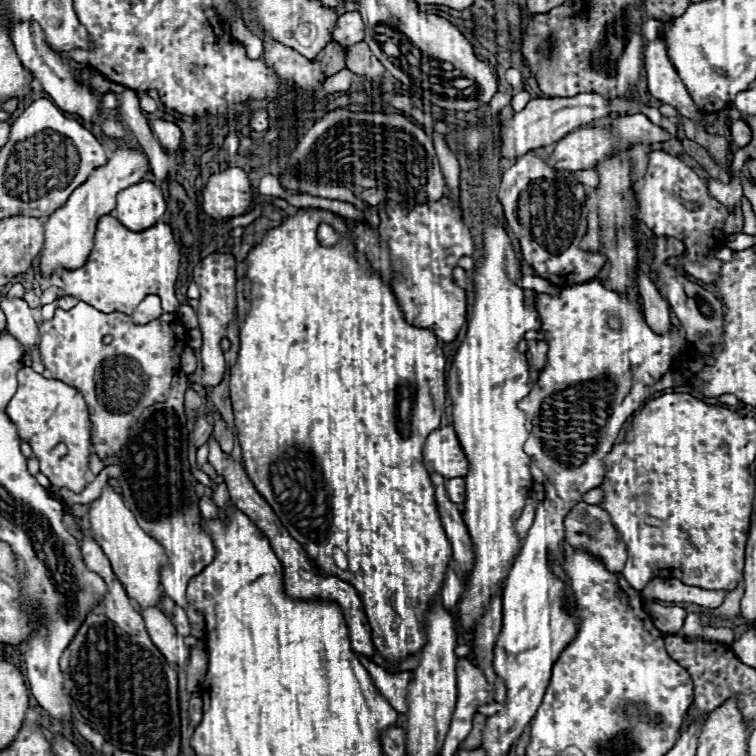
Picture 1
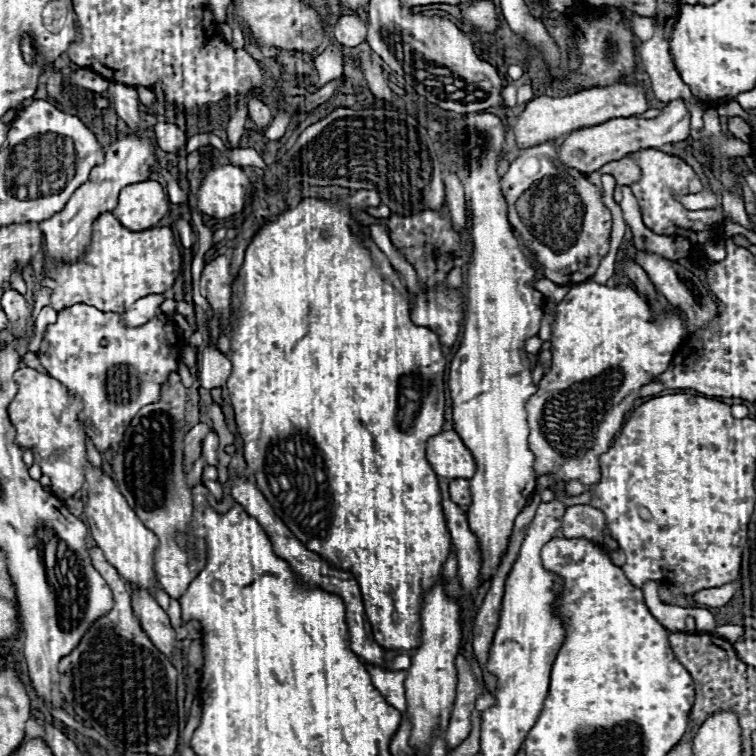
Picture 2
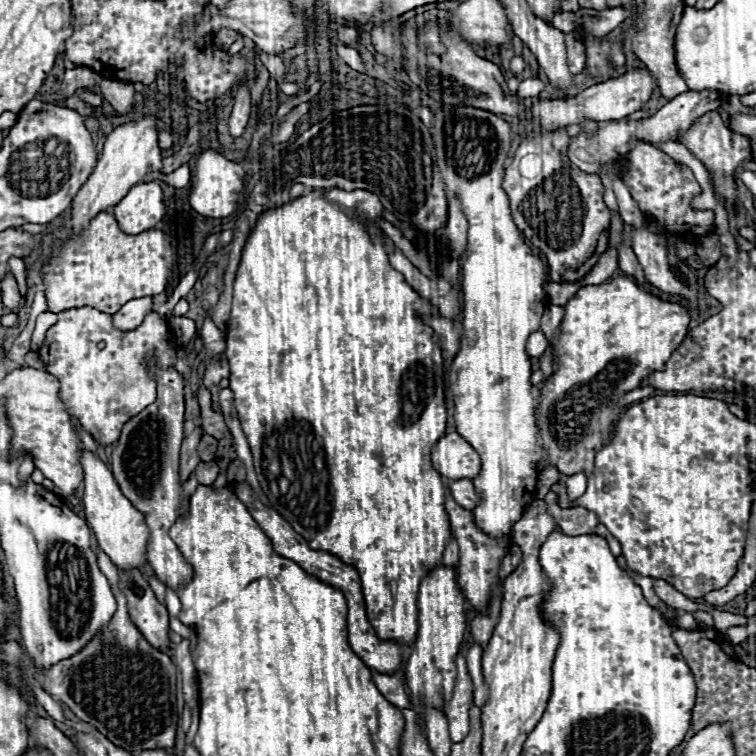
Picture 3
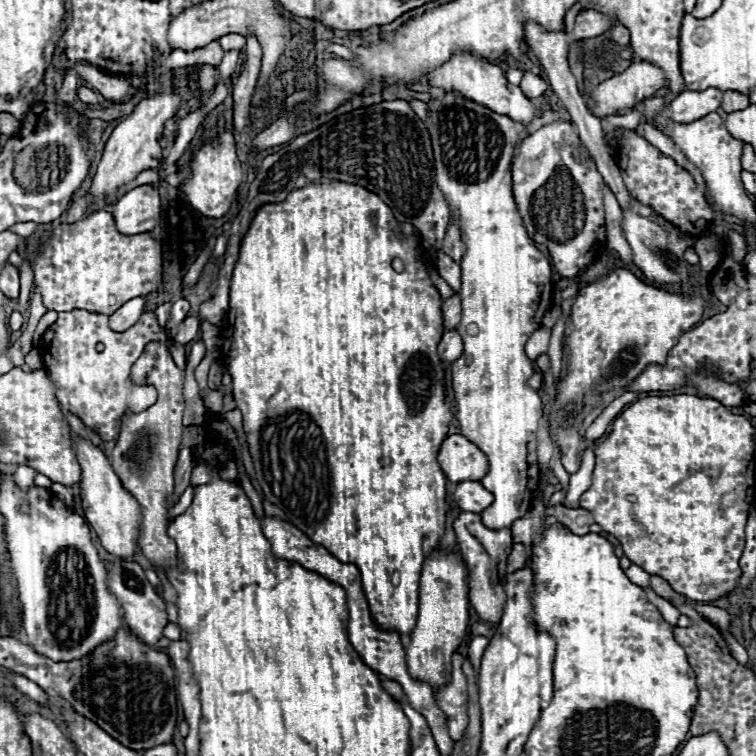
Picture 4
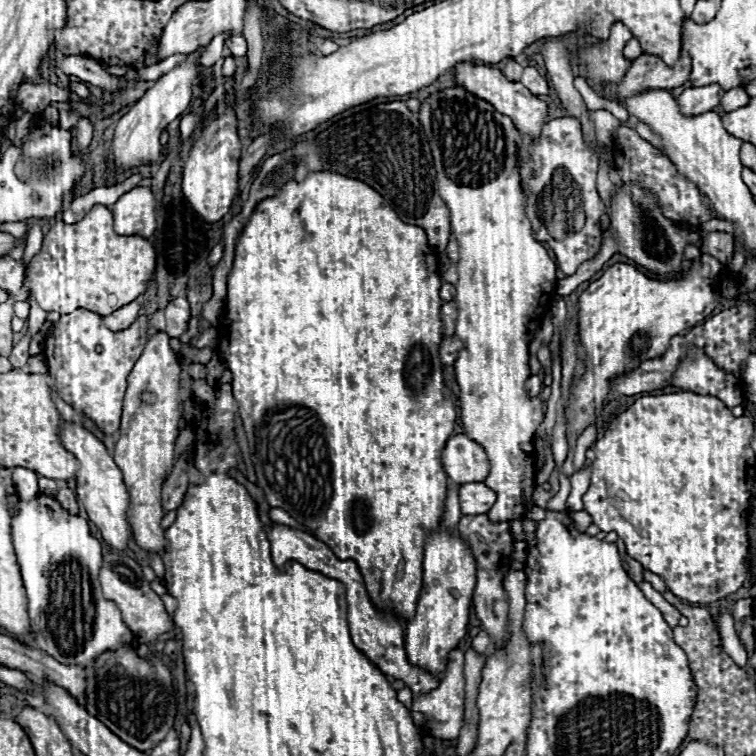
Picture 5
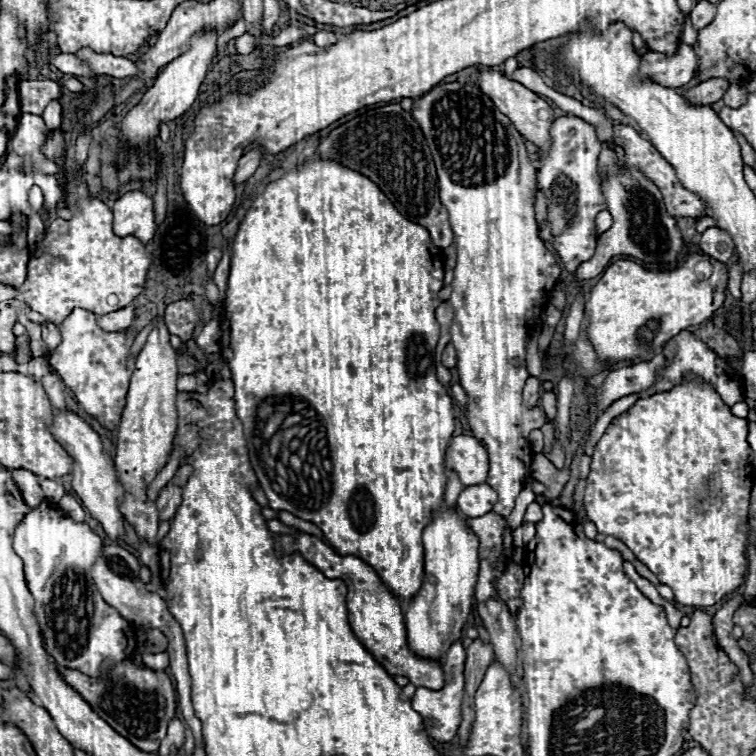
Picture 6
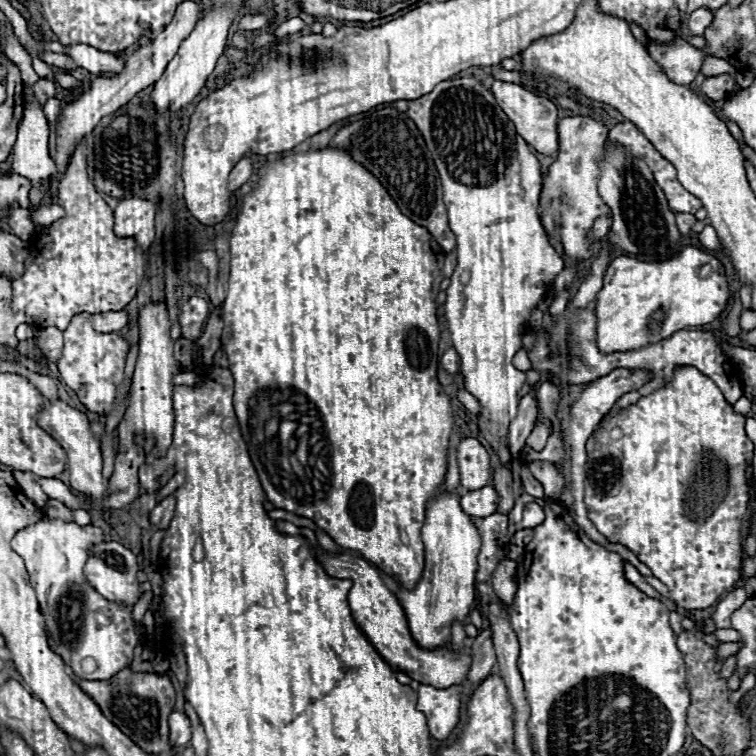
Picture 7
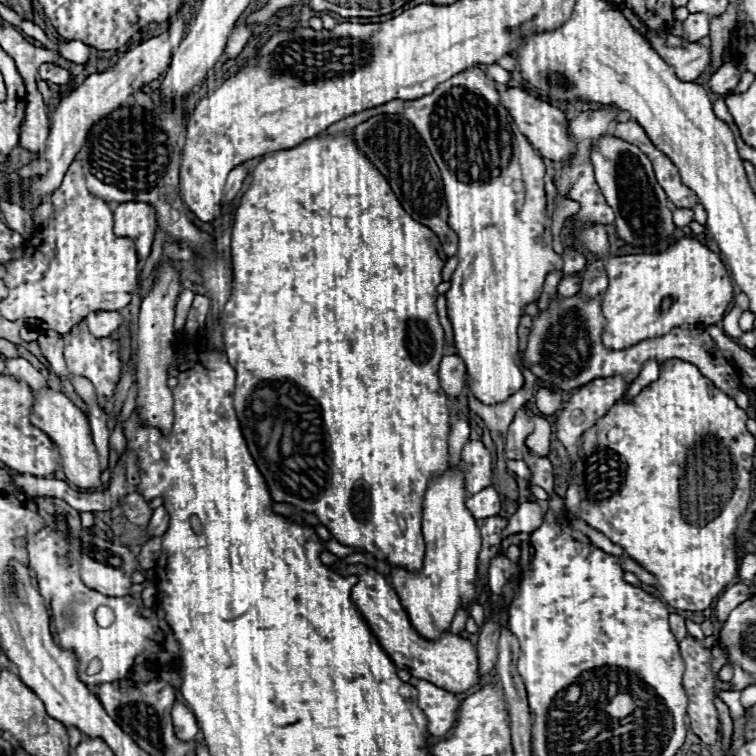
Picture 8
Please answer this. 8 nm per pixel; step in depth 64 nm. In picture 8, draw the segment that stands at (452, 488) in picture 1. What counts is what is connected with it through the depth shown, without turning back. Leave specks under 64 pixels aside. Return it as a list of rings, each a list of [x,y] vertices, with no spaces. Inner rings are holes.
[[[488,486],[484,488],[482,492],[478,494],[472,494],[468,500],[466,500],[466,506],[468,510],[472,512],[474,518],[486,518],[486,516],[498,516],[502,512],[502,502],[500,502],[500,496],[498,492]]]

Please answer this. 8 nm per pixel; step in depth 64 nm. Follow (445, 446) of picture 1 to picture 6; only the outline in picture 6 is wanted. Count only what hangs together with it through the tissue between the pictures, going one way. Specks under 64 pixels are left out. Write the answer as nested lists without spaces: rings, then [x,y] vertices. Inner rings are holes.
[[[456,436],[446,450],[446,462],[448,468],[458,472],[464,486],[488,480],[488,452],[474,436]]]

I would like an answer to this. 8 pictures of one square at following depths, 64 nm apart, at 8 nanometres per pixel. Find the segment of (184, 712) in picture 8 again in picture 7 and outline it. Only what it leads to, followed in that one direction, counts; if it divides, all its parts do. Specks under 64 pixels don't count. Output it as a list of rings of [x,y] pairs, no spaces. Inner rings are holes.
[[[174,710],[170,714],[170,744],[184,746],[192,738],[192,724],[184,712]]]

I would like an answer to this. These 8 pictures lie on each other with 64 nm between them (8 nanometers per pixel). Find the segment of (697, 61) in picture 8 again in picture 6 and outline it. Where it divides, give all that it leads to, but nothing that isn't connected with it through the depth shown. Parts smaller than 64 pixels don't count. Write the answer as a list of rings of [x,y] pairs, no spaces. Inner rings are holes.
[[[680,42],[672,56],[662,52],[646,52],[642,58],[640,72],[654,82],[666,84],[668,88],[678,88],[688,84],[696,74],[696,52],[692,46]]]

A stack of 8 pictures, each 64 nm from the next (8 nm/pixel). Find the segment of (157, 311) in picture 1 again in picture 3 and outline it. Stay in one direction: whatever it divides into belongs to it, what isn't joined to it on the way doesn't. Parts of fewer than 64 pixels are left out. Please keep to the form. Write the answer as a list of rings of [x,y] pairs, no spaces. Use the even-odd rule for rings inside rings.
[[[146,296],[146,298],[136,298],[136,300],[130,300],[126,302],[114,316],[112,316],[112,324],[114,328],[118,330],[130,330],[130,328],[136,328],[138,324],[142,324],[146,312],[152,312],[152,298]]]

